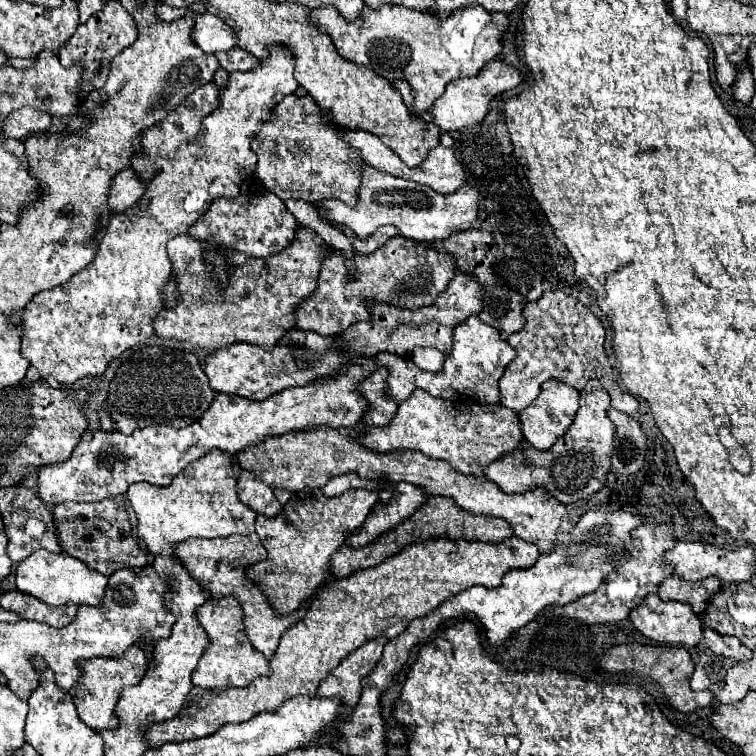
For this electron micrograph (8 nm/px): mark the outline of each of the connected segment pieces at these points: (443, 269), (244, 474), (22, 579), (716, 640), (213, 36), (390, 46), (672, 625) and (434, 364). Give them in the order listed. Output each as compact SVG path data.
M402 235L390 239L374 255L354 253L354 259L360 275L356 277L356 281L348 283L344 257L340 251L332 251L332 255L322 265L316 293L304 299L296 311L298 329L310 329L318 335L338 335L348 325L370 319L364 299L384 301L400 309L418 309L432 305L438 293L442 293L456 275L456 261L452 255L442 255L436 249L426 247L424 243L404 239Z
M240 471L236 491L238 491L238 499L244 501L248 507L252 507L260 515L276 517L276 513L282 511L282 505L274 497L272 489L264 481L256 479L252 471Z
M40 549L34 551L28 559L24 559L16 567L16 589L52 607L64 607L66 603L100 605L106 585L108 585L108 577L104 577L102 573L84 565L80 559L74 559L66 553L48 553Z
M704 627L704 643L708 645L708 649L716 655L724 655L736 661L744 661L752 657L752 651L748 647L744 647L736 637L728 637L728 635L720 635L720 633L712 633L712 629Z
M194 13L194 27L190 37L204 53L230 51L236 47L234 29L230 29L224 19L218 19L212 13Z
M364 5L360 19L356 19L354 23L346 23L346 19L342 19L342 15L334 7L314 9L310 17L316 19L320 31L328 31L332 35L332 41L344 59L358 63L358 65L366 65L388 81L406 79L414 93L414 113L416 115L426 113L434 105L434 101L444 93L446 85L452 79L474 77L480 73L480 69L488 61L496 59L504 47L502 35L510 25L510 17L506 13L488 13L480 6L458 9L450 17L440 19L440 21L428 13L420 13L420 11L414 11L408 7L396 7L396 5L384 5L380 9L370 9L368 5Z
M648 595L640 607L636 607L632 613L632 623L634 627L648 639L660 643L660 645L682 645L682 647L696 647L702 639L702 621L700 617L686 605L686 603L676 603L676 601L668 601L664 603L662 599L658 599L658 595Z
M416 347L412 351L412 359L414 363L424 369L424 371L442 371L444 365L444 353L440 353L438 349L430 349L430 347Z

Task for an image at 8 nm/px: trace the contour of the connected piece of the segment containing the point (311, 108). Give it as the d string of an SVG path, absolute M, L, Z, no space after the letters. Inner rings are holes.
M286 95L282 103L278 103L272 109L270 119L262 125L262 131L252 141L252 151L258 157L256 163L256 175L262 181L262 185L278 195L282 201L286 199L302 199L306 203L320 203L324 199L340 199L348 203L350 207L358 201L358 187L360 187L360 171L364 161L360 159L358 151L354 151L340 133L336 135L336 129L328 127L328 117L318 109L318 105L306 95Z

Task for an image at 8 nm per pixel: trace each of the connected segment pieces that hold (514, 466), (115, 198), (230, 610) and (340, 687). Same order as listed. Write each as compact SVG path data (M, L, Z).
M590 379L580 391L580 409L574 417L574 423L566 435L554 443L554 447L548 451L538 451L528 441L522 441L520 447L512 451L512 455L492 461L484 469L484 475L506 493L524 493L526 489L542 487L564 505L594 495L604 485L610 471L610 453L616 435L614 423L606 417L608 407L610 397L600 387L598 379Z
M122 171L112 179L108 205L114 213L130 209L146 191L146 183L140 181L136 171Z
M220 597L220 599L208 599L198 609L198 621L206 629L210 637L210 645L206 647L204 655L198 661L198 667L194 669L194 685L206 687L206 689L228 689L228 687L246 687L256 677L268 677L270 665L260 651L256 651L246 637L244 623L242 623L242 607L236 597Z
M376 637L356 651L348 653L340 665L322 681L318 689L318 697L340 697L344 705L352 711L358 695L360 695L360 681L376 669L376 663L382 657L382 647L388 643L386 637Z

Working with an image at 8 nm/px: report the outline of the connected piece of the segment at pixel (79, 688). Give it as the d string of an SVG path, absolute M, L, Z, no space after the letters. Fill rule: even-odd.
M132 645L124 653L124 657L118 657L118 659L92 659L88 663L80 663L80 667L84 667L84 679L80 679L80 683L76 683L76 687L74 687L74 705L78 709L80 719L90 729L96 729L96 731L116 727L118 719L114 715L114 709L116 709L118 693L124 687L132 687L132 685L140 683L140 679L144 677L150 661L152 661L152 647L140 649L138 645Z

